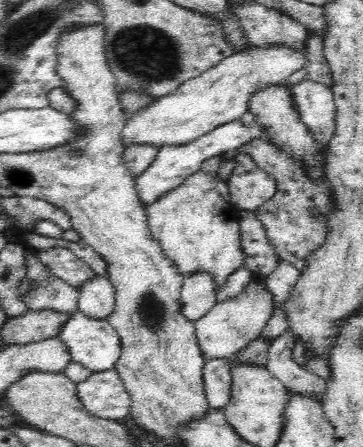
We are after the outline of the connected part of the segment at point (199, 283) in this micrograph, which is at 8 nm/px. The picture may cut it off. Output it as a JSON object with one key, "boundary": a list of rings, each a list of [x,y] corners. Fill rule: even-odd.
{"boundary":[[[195,271],[184,277],[180,292],[181,312],[191,322],[205,316],[218,302],[217,283],[211,273]]]}

